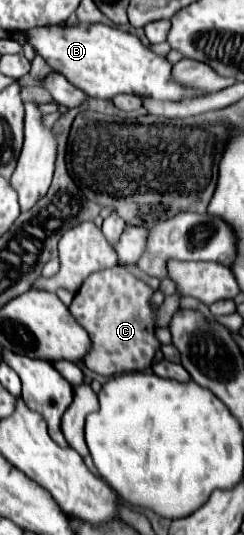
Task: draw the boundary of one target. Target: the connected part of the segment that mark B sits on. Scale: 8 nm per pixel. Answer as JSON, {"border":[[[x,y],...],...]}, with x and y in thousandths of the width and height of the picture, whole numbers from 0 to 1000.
{"border":[[[316,43],[316,47],[184,47],[135,50],[102,62],[102,77],[160,99],[193,121],[258,136],[291,159],[365,181],[463,185],[488,174],[545,174],[570,181],[627,181],[652,189],[750,189],[807,174],[725,163],[693,148],[701,118],[611,95],[553,65],[422,43]]]}

